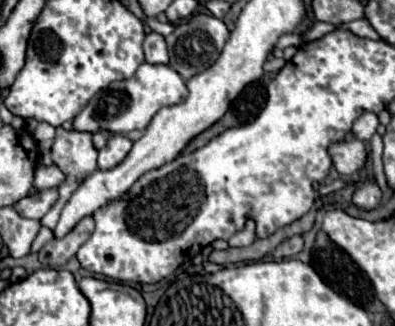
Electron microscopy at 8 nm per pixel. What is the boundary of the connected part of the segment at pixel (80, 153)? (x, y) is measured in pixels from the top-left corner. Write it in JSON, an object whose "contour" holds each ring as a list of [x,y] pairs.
{"contour":[[[57,127],[55,141],[51,147],[51,159],[67,175],[65,183],[59,185],[59,199],[55,207],[41,219],[41,225],[55,229],[61,207],[81,185],[81,181],[97,169],[97,151],[93,149],[89,133],[67,131],[63,127]]]}

